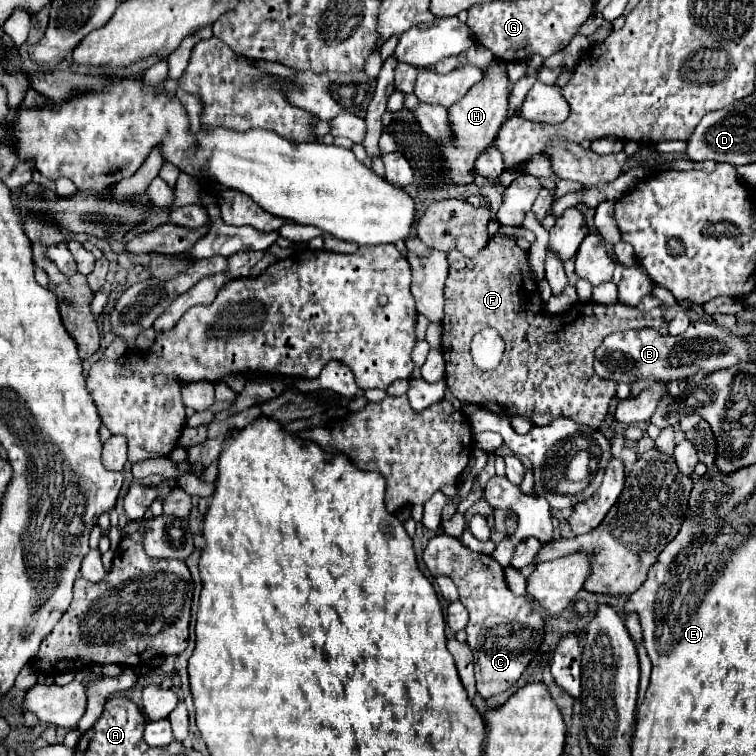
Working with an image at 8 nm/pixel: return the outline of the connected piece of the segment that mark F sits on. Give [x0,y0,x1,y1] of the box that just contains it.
[442,235,662,429]

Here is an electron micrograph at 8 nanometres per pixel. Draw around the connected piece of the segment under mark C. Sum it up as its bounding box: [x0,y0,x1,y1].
[422,535,546,699]

